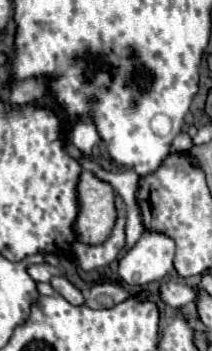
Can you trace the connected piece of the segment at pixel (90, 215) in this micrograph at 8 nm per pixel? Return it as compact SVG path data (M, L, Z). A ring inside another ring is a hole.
M84 170L78 182L80 212L76 218L76 234L84 244L102 244L116 224L114 188L100 180L94 172Z

